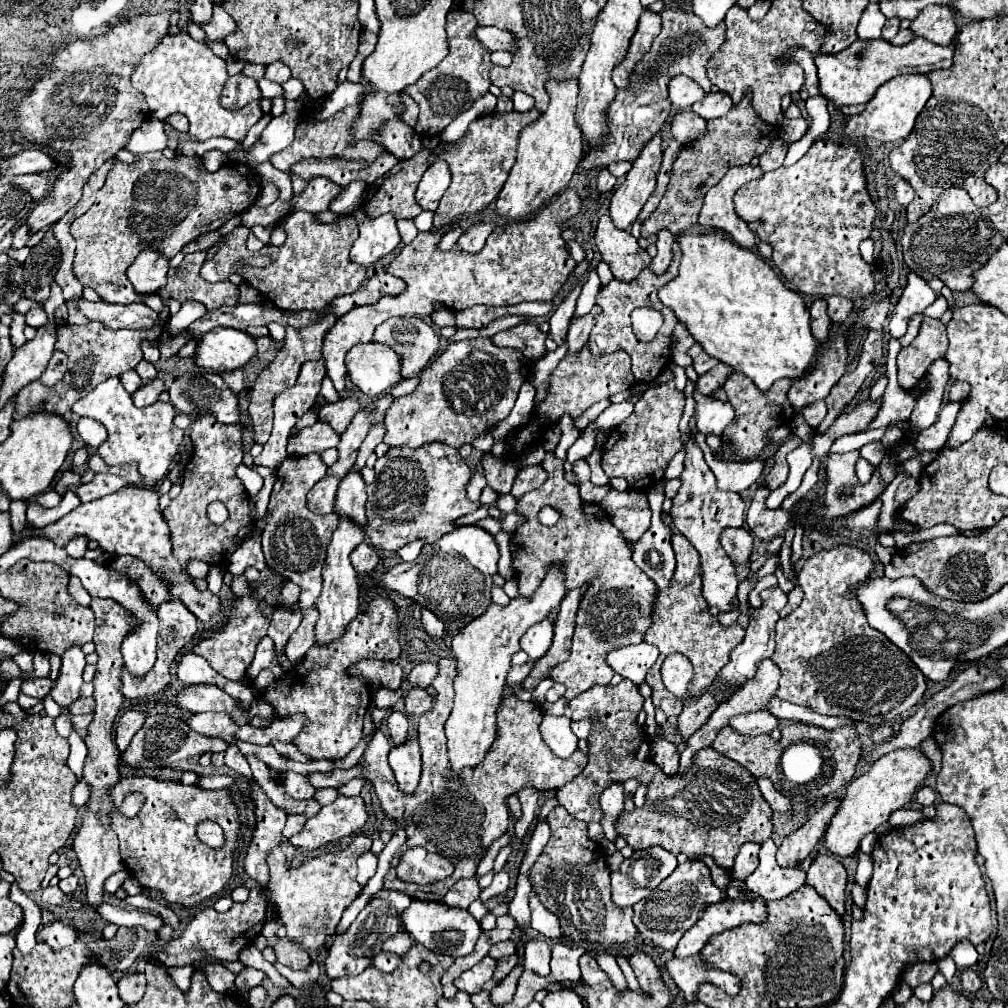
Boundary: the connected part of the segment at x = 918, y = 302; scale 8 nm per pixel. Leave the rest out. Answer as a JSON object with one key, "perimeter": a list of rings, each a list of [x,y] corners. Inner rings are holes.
{"perimeter":[[[915,273],[907,275],[907,287],[897,303],[897,307],[893,309],[891,321],[889,321],[889,333],[891,337],[900,339],[907,331],[907,321],[911,315],[915,313],[923,313],[925,307],[929,307],[935,301],[935,291],[929,287],[929,283],[925,279],[921,279]]]}

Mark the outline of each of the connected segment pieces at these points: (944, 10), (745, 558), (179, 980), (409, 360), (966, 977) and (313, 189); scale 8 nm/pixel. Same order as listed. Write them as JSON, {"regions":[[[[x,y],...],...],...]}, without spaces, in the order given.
{"regions":[[[[929,5],[911,23],[911,31],[937,45],[949,45],[957,35],[955,11],[947,5]]],[[[747,527],[725,529],[721,535],[721,545],[735,565],[745,565],[749,563],[753,551],[753,535]]],[[[151,961],[151,963],[163,967],[163,971],[167,971],[167,975],[175,981],[175,985],[177,985],[181,991],[185,991],[187,987],[191,987],[191,975],[193,975],[193,971],[195,971],[193,967],[165,967],[165,965],[161,965],[161,961]]],[[[391,317],[375,329],[373,341],[389,345],[403,357],[403,379],[417,377],[439,351],[441,335],[421,317]]],[[[969,969],[963,971],[961,979],[963,979],[963,989],[969,991],[969,993],[977,993],[977,991],[981,991],[981,987],[983,987],[983,981],[979,979],[979,975],[973,973],[973,971],[969,971]]],[[[315,177],[309,181],[307,189],[301,195],[295,195],[291,199],[291,211],[311,211],[311,213],[323,213],[329,211],[335,197],[343,191],[343,187],[337,187],[333,181],[327,181],[325,177]]]]}

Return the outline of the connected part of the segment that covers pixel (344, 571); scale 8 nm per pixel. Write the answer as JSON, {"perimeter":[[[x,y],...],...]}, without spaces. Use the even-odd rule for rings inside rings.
{"perimeter":[[[341,517],[339,527],[335,529],[333,539],[327,547],[327,559],[323,565],[323,591],[317,601],[319,621],[315,625],[315,635],[319,645],[329,645],[331,641],[339,639],[345,633],[347,625],[353,621],[353,617],[357,617],[359,613],[359,577],[351,565],[349,555],[363,541],[365,541],[365,531],[359,529],[355,523],[347,521],[347,517]]]}

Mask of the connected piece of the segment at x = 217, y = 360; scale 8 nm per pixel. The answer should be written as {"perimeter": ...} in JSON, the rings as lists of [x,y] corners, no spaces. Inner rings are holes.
{"perimeter":[[[213,329],[201,337],[195,361],[201,367],[215,371],[233,371],[247,365],[257,353],[255,337],[239,329]]]}

